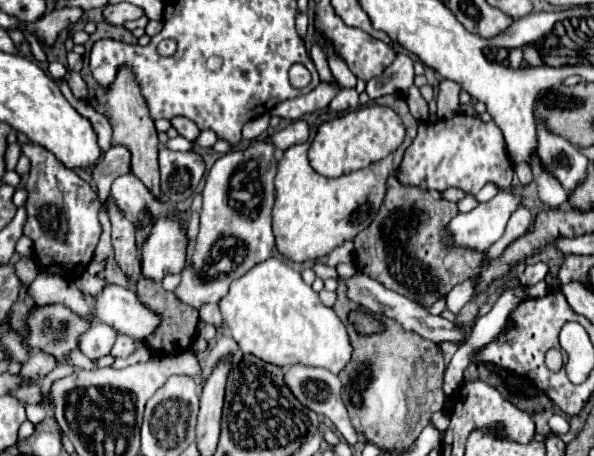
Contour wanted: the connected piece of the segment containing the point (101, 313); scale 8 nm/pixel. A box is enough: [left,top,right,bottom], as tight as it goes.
[95,284,161,340]

